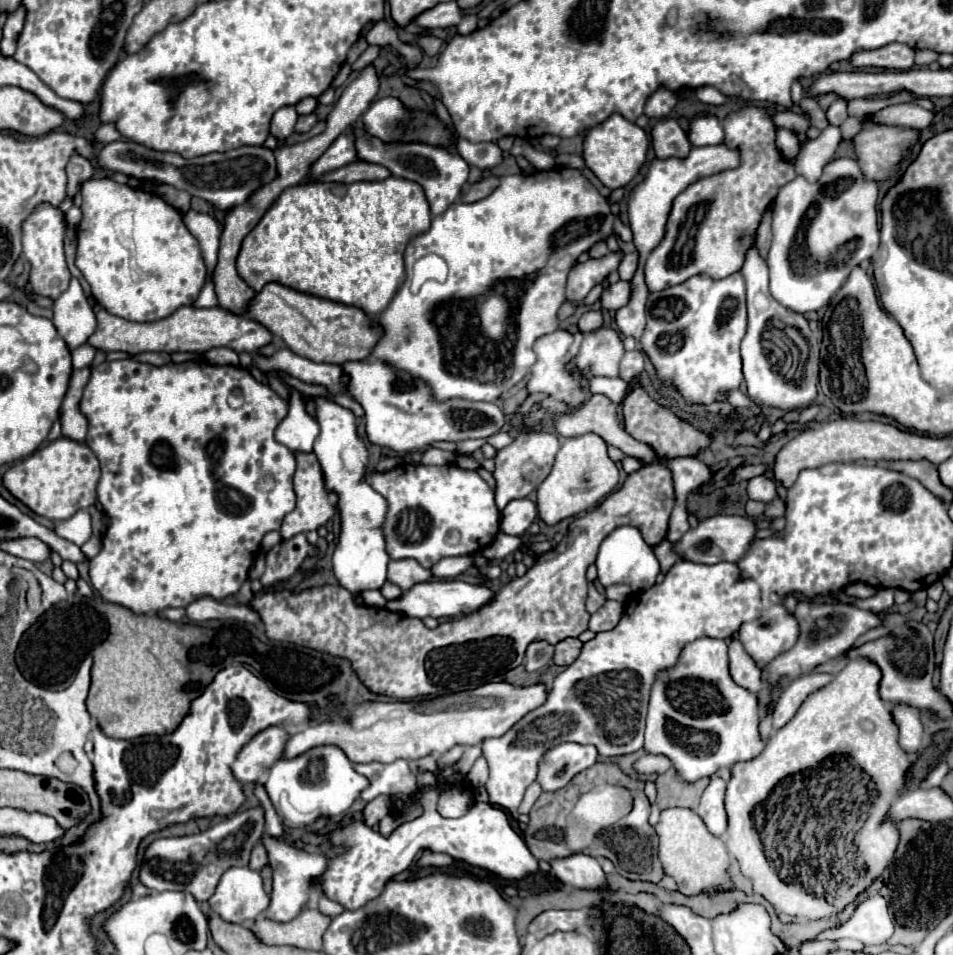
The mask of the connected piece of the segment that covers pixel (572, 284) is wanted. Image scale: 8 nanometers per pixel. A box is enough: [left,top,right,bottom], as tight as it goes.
[566,249,624,305]

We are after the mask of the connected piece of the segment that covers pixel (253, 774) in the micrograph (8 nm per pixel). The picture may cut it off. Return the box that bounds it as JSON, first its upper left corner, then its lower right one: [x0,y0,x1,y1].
[234,727,290,783]

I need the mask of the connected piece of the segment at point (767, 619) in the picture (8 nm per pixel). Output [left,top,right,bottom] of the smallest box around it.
[740,605,798,665]

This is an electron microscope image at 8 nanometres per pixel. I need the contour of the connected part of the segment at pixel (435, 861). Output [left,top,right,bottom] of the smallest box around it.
[416,851,454,869]

